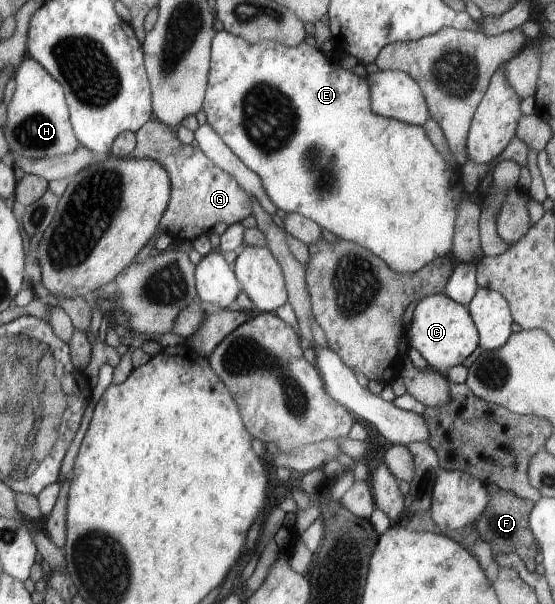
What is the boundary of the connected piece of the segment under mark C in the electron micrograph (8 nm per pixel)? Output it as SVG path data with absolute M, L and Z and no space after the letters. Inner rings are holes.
M444 293L429 296L417 304L408 336L411 346L422 354L430 368L445 374L453 366L463 365L463 360L480 346L478 328L475 328L476 325L469 311L464 304Z

